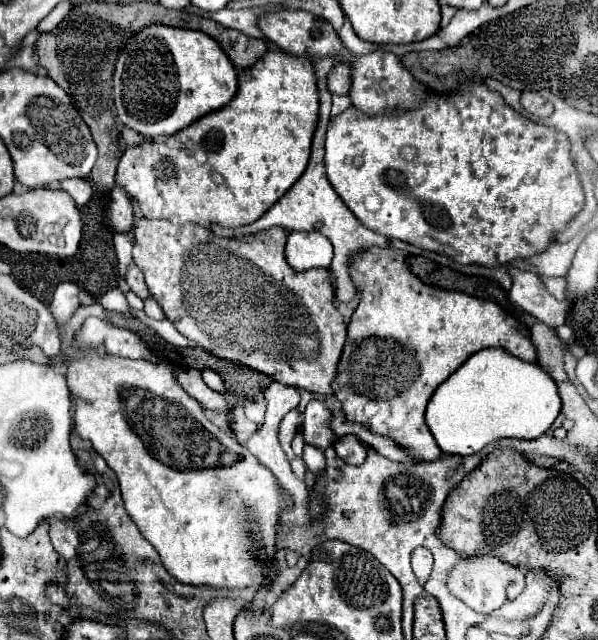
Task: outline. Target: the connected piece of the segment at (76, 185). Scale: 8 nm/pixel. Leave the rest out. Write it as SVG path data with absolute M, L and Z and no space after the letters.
M71 178L71 180L63 180L61 182L61 188L71 194L73 202L77 206L83 206L85 202L89 202L91 194L93 194L93 188L89 184L89 180L83 180L83 178Z

